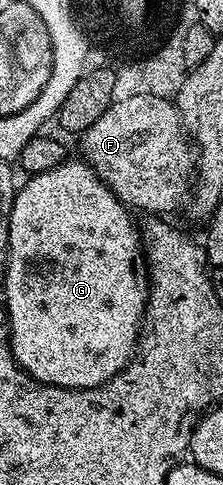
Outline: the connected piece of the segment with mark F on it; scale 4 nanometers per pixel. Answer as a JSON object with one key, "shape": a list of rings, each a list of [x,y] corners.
{"shape":[[[133,95],[130,99],[118,99],[113,101],[110,107],[106,107],[106,111],[102,111],[102,119],[98,119],[98,123],[91,125],[84,134],[82,134],[82,141],[84,141],[84,153],[82,153],[83,160],[91,165],[92,169],[103,179],[104,184],[110,187],[110,191],[114,191],[116,198],[129,209],[139,211],[144,215],[168,215],[171,209],[176,209],[184,201],[184,196],[189,196],[190,186],[194,181],[194,146],[185,130],[184,122],[180,119],[180,110],[176,108],[175,104],[169,99],[159,98],[155,95]]]}

